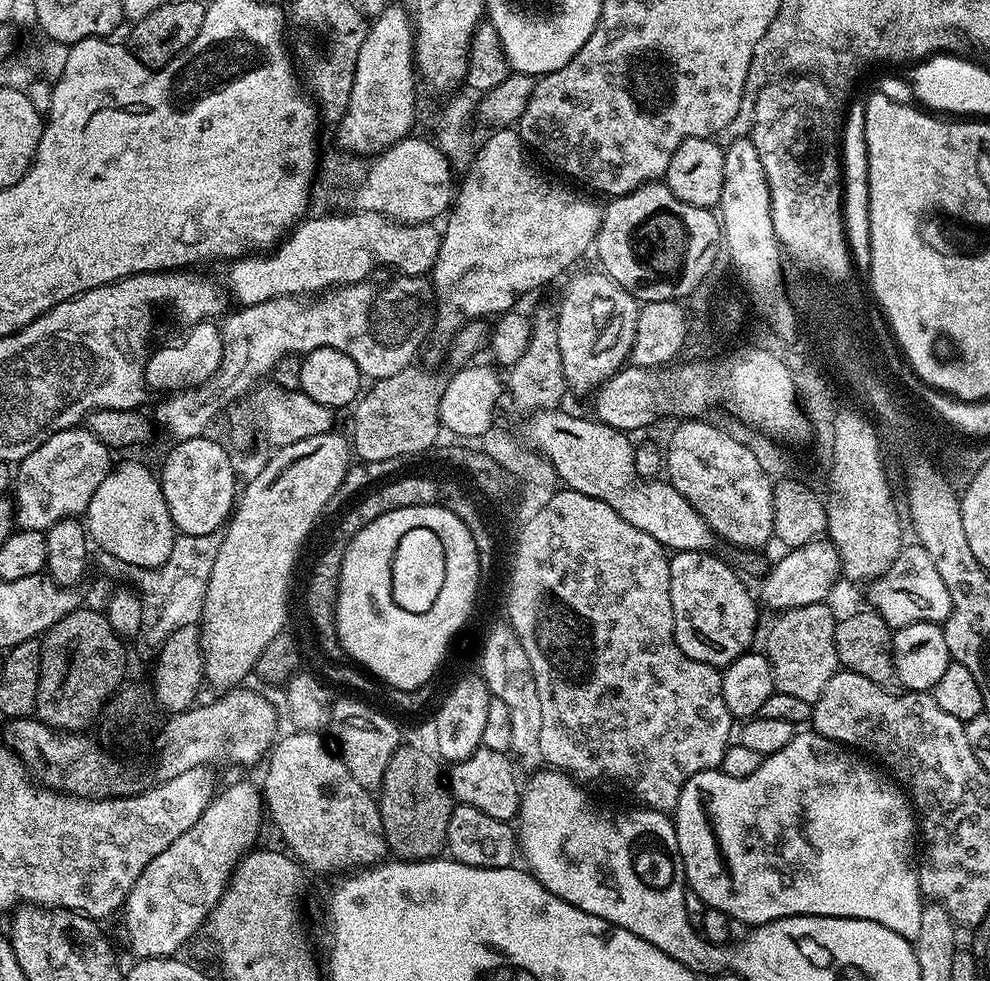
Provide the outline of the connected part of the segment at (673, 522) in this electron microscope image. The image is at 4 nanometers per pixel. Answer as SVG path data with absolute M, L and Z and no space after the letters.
M548 410L529 419L532 421L525 426L524 432L528 435L527 447L535 450L547 463L554 466L559 483L565 489L590 494L590 498L598 498L602 502L606 502L606 506L610 506L618 514L622 514L622 518L626 518L626 522L630 522L630 526L638 526L638 530L650 534L650 538L654 538L659 544L663 544L665 549L671 550L673 553L712 552L715 549L715 544L718 544L716 533L702 518L702 514L698 514L698 510L694 510L694 506L690 506L690 502L686 502L686 498L682 498L682 494L678 494L678 490L674 490L672 484L660 478L641 480L634 466L632 457L634 444L633 441L628 441L631 440L629 433L619 432L617 428L599 423L592 418L587 420L584 416L571 416L568 412L560 411Z

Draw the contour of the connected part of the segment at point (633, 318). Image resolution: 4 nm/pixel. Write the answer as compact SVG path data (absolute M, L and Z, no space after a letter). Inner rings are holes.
M603 270L573 271L556 312L558 350L562 350L564 379L576 388L599 389L625 367L632 351L640 304ZM573 275L573 276L572 276ZM572 276L572 277L571 277Z

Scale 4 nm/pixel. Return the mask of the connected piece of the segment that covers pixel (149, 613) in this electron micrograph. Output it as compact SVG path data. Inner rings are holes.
M222 530L202 535L181 533L177 535L166 562L160 567L145 569L139 575L137 589L141 602L141 626L136 637L137 644L155 651L174 630L199 623L210 571L214 568L214 559L218 556L223 537Z

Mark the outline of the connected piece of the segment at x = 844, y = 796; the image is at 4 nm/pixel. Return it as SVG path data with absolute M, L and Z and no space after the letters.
M800 730L787 746L782 746L782 750L763 757L758 770L754 770L754 774L746 774L746 778L730 778L730 774L720 771L719 768L711 768L694 774L694 778L690 778L686 786L682 786L682 794L674 809L677 844L681 862L684 864L687 887L698 894L705 906L725 910L742 907L744 892L748 892L748 908L756 912L755 919L762 924L769 924L787 916L845 916L855 920L873 920L902 934L902 938L915 942L922 923L925 901L920 891L917 865L914 860L912 864L908 856L914 855L915 852L917 855L918 852L918 840L914 835L918 824L914 819L914 809L909 801L908 793L891 775L885 774L875 763L872 765L867 762L872 763L863 755L849 750L845 745L837 744L835 740L827 740L825 736L818 735L814 730Z

